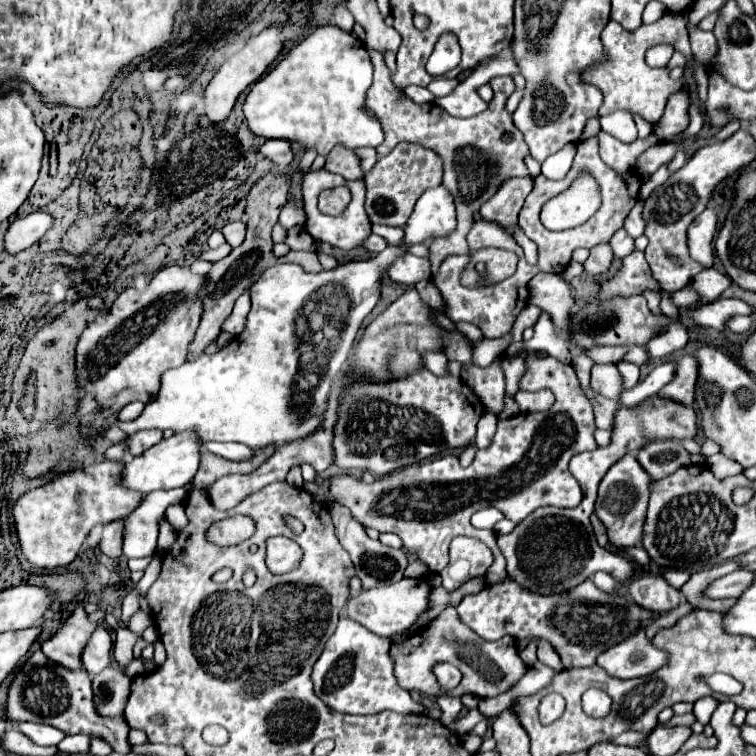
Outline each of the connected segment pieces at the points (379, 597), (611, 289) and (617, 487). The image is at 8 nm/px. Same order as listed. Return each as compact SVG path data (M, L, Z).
M428 578L422 580L398 580L396 584L384 586L384 588L372 588L360 592L356 598L348 602L348 616L356 622L360 622L370 632L382 636L382 634L396 634L402 630L408 630L424 612L428 612L430 602L428 596L432 592L432 582Z
M632 252L622 260L622 270L606 280L600 288L600 296L632 296L632 294L642 294L644 288L656 288L656 280L652 280L648 262L642 252Z
M634 454L620 458L602 478L594 514L606 526L608 540L612 546L640 544L640 532L642 532L642 522L644 522L644 508L648 506L648 492L650 492L648 484L650 482L652 482L650 476L644 472L644 468L640 468Z

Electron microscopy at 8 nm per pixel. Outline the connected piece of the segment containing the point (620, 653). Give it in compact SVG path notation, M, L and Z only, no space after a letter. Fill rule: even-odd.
M640 628L640 632L624 640L624 644L616 644L608 652L602 652L596 664L604 668L608 676L628 680L652 674L656 668L664 666L666 658L666 652L654 648L650 640L646 640L644 628Z

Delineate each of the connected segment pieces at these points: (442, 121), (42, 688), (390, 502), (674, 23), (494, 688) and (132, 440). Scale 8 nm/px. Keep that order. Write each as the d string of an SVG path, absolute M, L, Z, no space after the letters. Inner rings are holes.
M366 48L374 66L374 82L366 92L366 104L372 108L384 126L384 142L376 148L378 156L386 156L398 142L416 142L422 144L444 160L444 180L442 184L452 192L456 210L458 210L458 226L452 234L434 238L430 242L430 262L432 272L436 274L436 268L440 262L450 254L466 254L466 234L472 226L472 214L492 198L496 188L512 178L512 176L530 176L528 168L524 166L524 156L528 154L528 146L524 144L524 138L520 136L520 130L512 124L512 116L506 114L504 104L508 96L514 92L514 82L510 76L492 78L490 86L494 90L494 98L488 104L488 110L484 110L478 116L472 118L454 118L446 114L444 110L428 110L428 104L414 104L412 100L404 100L398 96L398 92L392 88L392 82L388 80L390 70L386 68L382 54Z
M36 650L14 674L6 696L6 718L14 722L48 724L64 734L88 734L104 738L116 752L128 752L128 724L122 718L102 716L92 700L92 678L86 670L70 670L48 660L42 650Z
M532 354L526 360L528 372L524 374L522 390L552 390L556 400L548 410L500 420L490 446L478 450L468 468L460 468L458 456L446 454L422 464L410 464L376 478L372 484L348 474L332 476L328 484L334 500L350 508L352 516L364 528L376 528L380 534L398 534L404 542L406 554L424 562L432 574L446 568L448 544L454 536L474 536L494 554L494 562L486 572L488 584L504 580L506 564L496 546L496 534L492 530L474 528L470 516L486 506L494 506L508 520L520 524L524 516L540 506L576 508L582 500L582 490L576 478L568 472L568 460L578 452L598 448L594 440L596 424L592 402L578 384L572 364L562 364L556 358L534 358Z
M664 14L658 22L648 24L648 26L640 26L636 30L626 30L620 24L616 24L614 20L610 20L602 32L602 44L608 52L608 62L602 64L600 68L590 68L584 74L584 80L588 80L590 84L596 84L602 94L604 94L604 104L600 106L600 116L612 114L616 110L628 110L632 114L640 114L642 118L646 118L650 124L656 124L656 120L660 120L660 116L664 114L668 96L672 92L678 92L682 88L680 80L672 80L668 76L666 68L650 68L644 62L644 52L650 46L658 44L671 44L675 51L679 51L686 56L687 66L692 68L696 81L696 93L702 104L706 104L708 96L708 75L704 65L697 62L691 50L689 33L686 32L686 16L680 16L680 20L672 20L672 16Z
M454 608L444 610L422 632L412 634L402 646L392 646L392 658L398 684L406 690L420 690L430 696L438 692L438 688L434 688L432 684L434 682L432 668L438 662L454 664L462 672L462 682L458 684L456 690L450 692L450 696L462 696L464 692L478 698L500 696L510 688L514 688L526 674L526 664L518 656L518 650L514 648L514 640L510 636L504 636L496 642L480 640L480 636L476 636L472 630L464 628L460 620L456 620Z
M140 430L140 432L132 434L132 436L128 436L124 440L124 444L130 450L130 454L136 456L136 454L144 452L144 448L150 448L152 444L158 444L160 440L162 440L162 432L160 430Z

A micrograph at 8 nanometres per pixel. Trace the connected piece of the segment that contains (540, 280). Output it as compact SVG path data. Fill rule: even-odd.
M538 274L530 280L530 304L538 306L544 312L550 312L552 322L564 334L564 316L568 316L570 308L574 306L572 292L570 288L564 288L564 280L558 274ZM530 286L540 286L540 288L530 288Z

